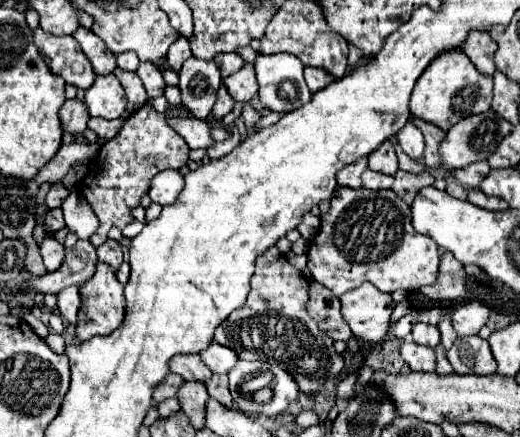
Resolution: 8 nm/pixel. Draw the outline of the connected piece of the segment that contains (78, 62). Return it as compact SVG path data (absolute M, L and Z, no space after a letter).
M39 27L33 33L35 45L53 73L61 75L65 83L77 85L79 89L91 87L95 81L93 67L73 37L55 37Z

